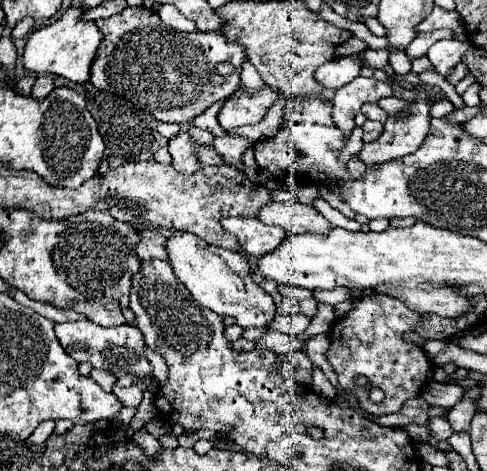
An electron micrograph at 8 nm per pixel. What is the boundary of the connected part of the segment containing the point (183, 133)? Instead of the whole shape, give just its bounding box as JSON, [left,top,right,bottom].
[169,127,201,175]

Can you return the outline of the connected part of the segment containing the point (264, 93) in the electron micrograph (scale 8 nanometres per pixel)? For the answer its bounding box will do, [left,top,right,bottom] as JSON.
[219,85,281,131]

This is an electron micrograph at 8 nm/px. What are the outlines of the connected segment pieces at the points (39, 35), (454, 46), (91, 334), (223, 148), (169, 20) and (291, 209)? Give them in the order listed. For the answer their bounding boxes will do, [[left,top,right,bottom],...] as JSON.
[[23,7,103,83],[427,39,469,75],[55,321,151,377],[213,135,253,171],[157,5,197,31],[259,203,331,233]]

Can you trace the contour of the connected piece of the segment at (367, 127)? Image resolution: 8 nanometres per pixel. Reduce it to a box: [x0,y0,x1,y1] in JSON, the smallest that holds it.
[361,121,383,143]

